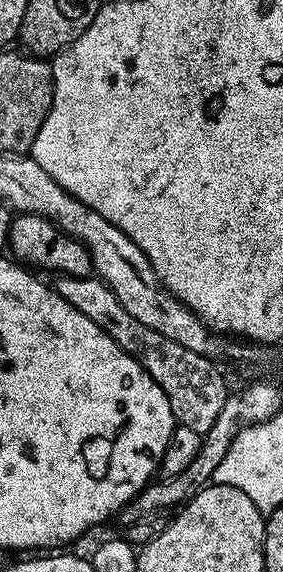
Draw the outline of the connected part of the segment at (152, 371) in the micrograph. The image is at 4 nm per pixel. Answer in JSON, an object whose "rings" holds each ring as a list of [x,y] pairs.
{"rings":[[[61,276],[56,281],[57,294],[79,308],[79,312],[83,312],[87,320],[95,320],[95,324],[99,324],[103,332],[107,332],[107,336],[111,336],[111,340],[115,340],[115,344],[123,348],[123,352],[132,354],[149,373],[151,380],[155,380],[155,384],[163,388],[163,396],[167,396],[167,404],[171,404],[174,423],[204,436],[211,424],[215,424],[218,419],[227,397],[225,378],[217,367],[220,365],[214,359],[199,356],[199,352],[191,352],[191,348],[183,348],[183,344],[175,344],[175,340],[167,340],[167,336],[159,336],[159,332],[139,324],[139,320],[130,316],[127,308],[119,304],[115,292],[111,292],[111,288],[107,288],[107,284],[100,278]]]}

